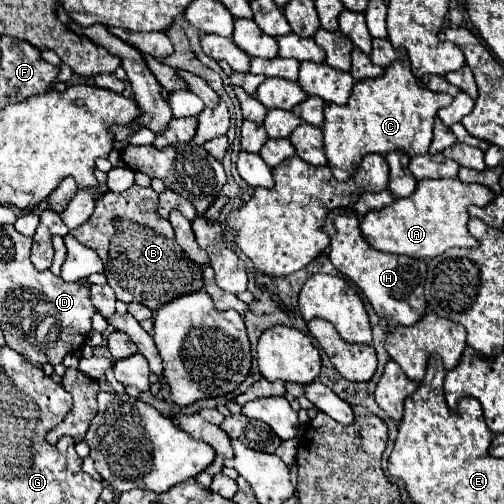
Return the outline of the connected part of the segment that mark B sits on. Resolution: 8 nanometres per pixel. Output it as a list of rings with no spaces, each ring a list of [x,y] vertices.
[[[137,184],[125,192],[105,192],[95,202],[91,218],[71,230],[73,238],[95,250],[103,260],[105,276],[117,300],[125,304],[141,302],[151,310],[203,288],[201,266],[189,260],[175,242],[169,220],[163,220],[155,210],[157,198],[159,194],[153,188],[141,188]]]

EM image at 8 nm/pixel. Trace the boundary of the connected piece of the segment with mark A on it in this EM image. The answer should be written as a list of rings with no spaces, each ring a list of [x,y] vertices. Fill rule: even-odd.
[[[431,178],[431,180],[419,180],[417,182],[417,190],[407,196],[407,198],[395,198],[387,208],[381,210],[371,210],[367,212],[367,216],[361,222],[361,232],[363,238],[379,252],[387,252],[387,254],[405,254],[405,256],[413,256],[413,258],[435,258],[439,254],[443,254],[447,248],[451,246],[475,246],[477,240],[469,234],[467,230],[467,208],[471,204],[477,206],[487,206],[491,200],[495,198],[495,194],[491,192],[491,188],[483,186],[483,184],[465,184],[457,178]]]

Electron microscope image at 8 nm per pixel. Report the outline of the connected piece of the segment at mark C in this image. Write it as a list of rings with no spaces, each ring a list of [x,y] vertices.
[[[395,60],[379,78],[359,80],[345,106],[327,104],[323,124],[323,146],[329,168],[337,180],[347,180],[361,164],[363,156],[391,150],[405,152],[407,156],[427,154],[437,112],[451,104],[453,97],[423,88],[419,78],[413,76],[409,60]]]

